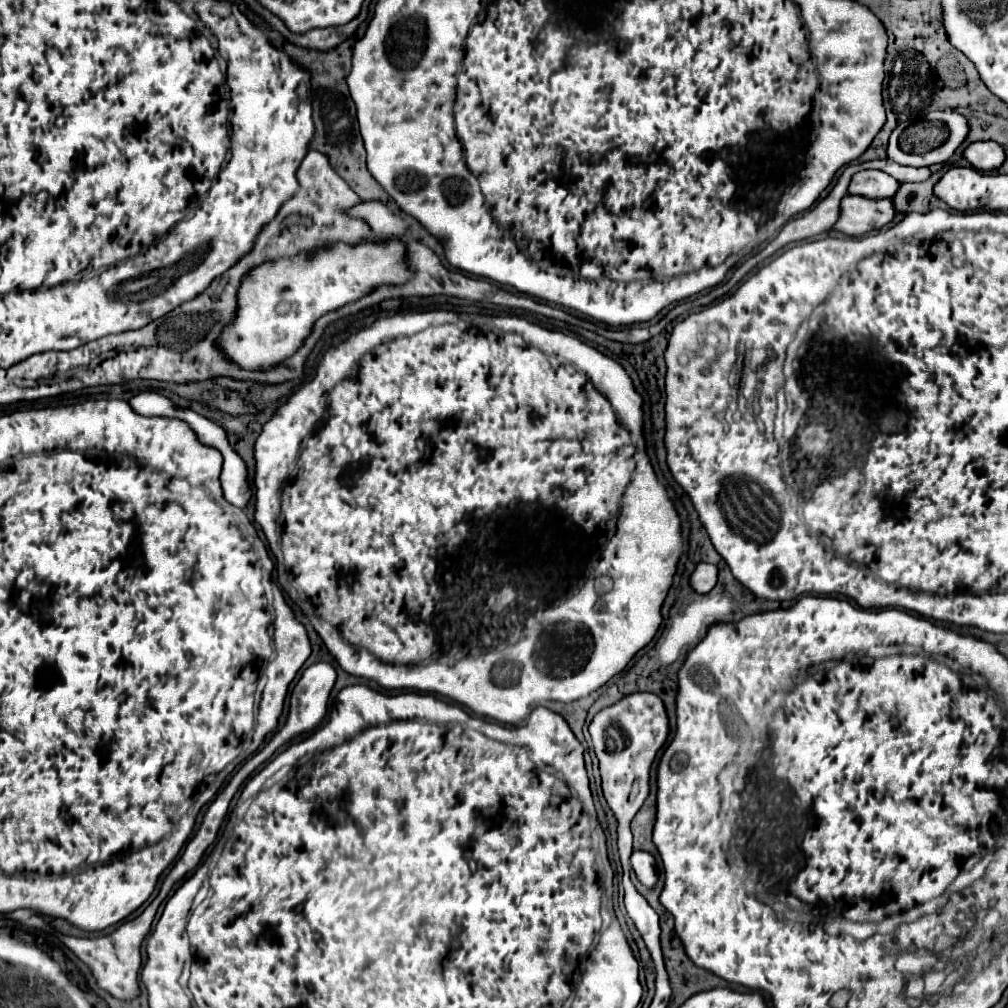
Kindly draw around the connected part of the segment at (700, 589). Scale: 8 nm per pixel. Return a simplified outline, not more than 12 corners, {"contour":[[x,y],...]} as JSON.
{"contour":[[697,564],[689,586],[707,594],[717,584],[713,564]]}

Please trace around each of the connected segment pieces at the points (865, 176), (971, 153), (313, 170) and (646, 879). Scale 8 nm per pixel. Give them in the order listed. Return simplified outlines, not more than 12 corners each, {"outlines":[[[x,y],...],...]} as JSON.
{"outlines":[[[881,170],[857,172],[849,194],[891,198],[899,182]],[[973,142],[963,158],[989,172],[1003,164],[1003,148],[995,142]],[[309,150],[299,190],[243,256],[257,266],[317,244],[373,240],[359,196]],[[633,852],[631,864],[645,888],[657,884],[657,862]]]}

